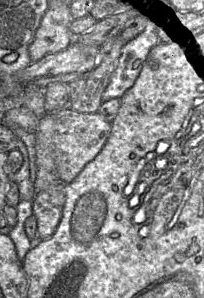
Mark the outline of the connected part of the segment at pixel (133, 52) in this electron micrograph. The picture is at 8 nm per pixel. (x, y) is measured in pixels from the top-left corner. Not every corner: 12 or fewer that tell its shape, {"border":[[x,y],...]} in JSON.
{"border":[[151,23],[125,43],[102,102],[121,98],[160,43]]}

